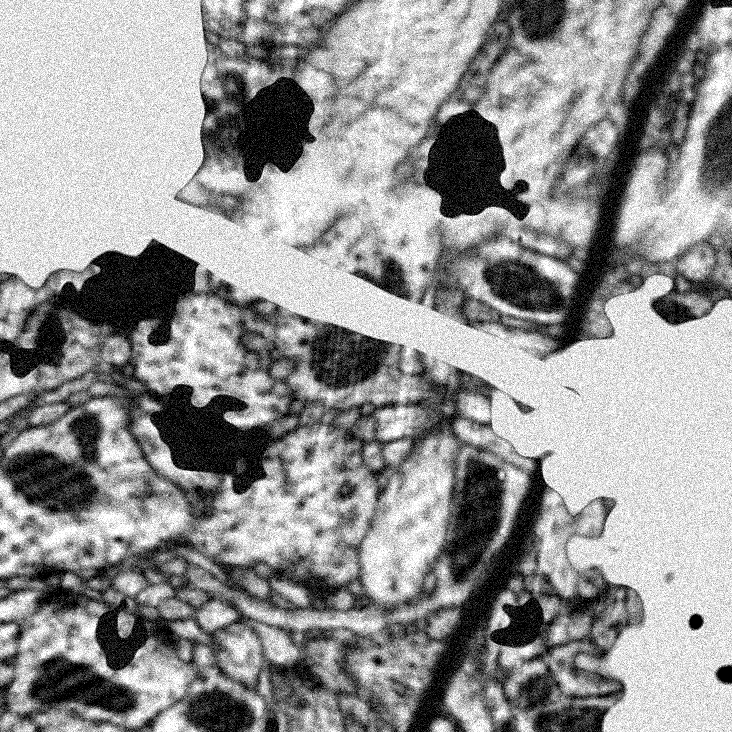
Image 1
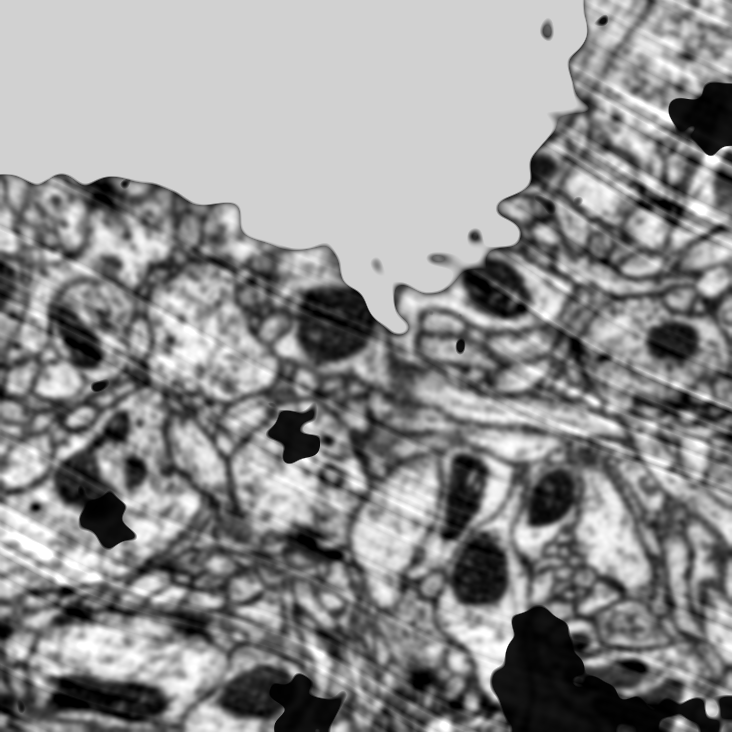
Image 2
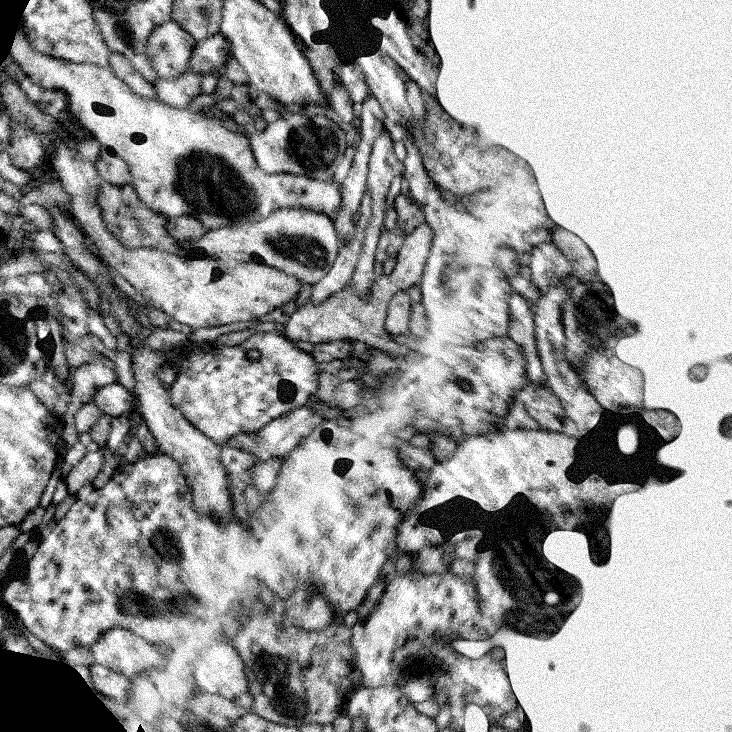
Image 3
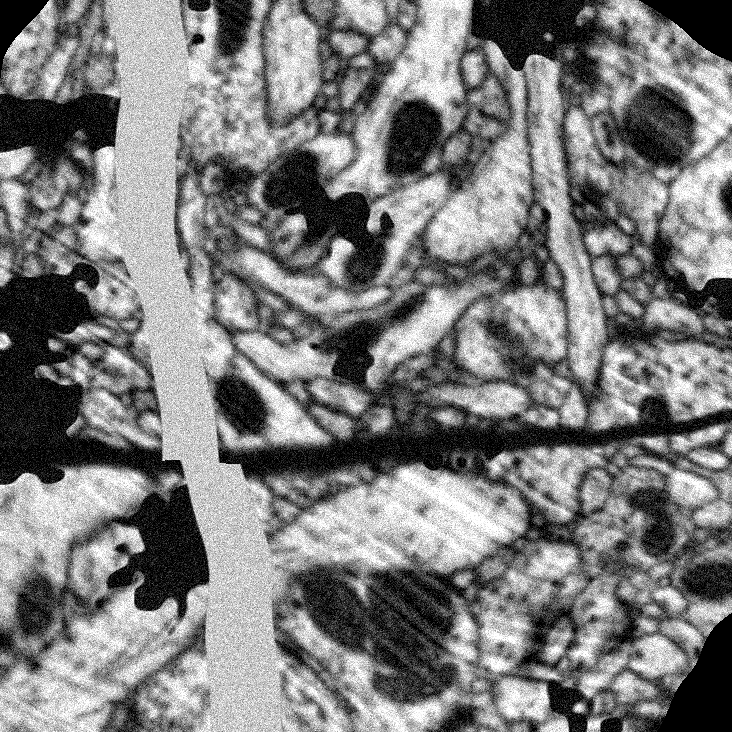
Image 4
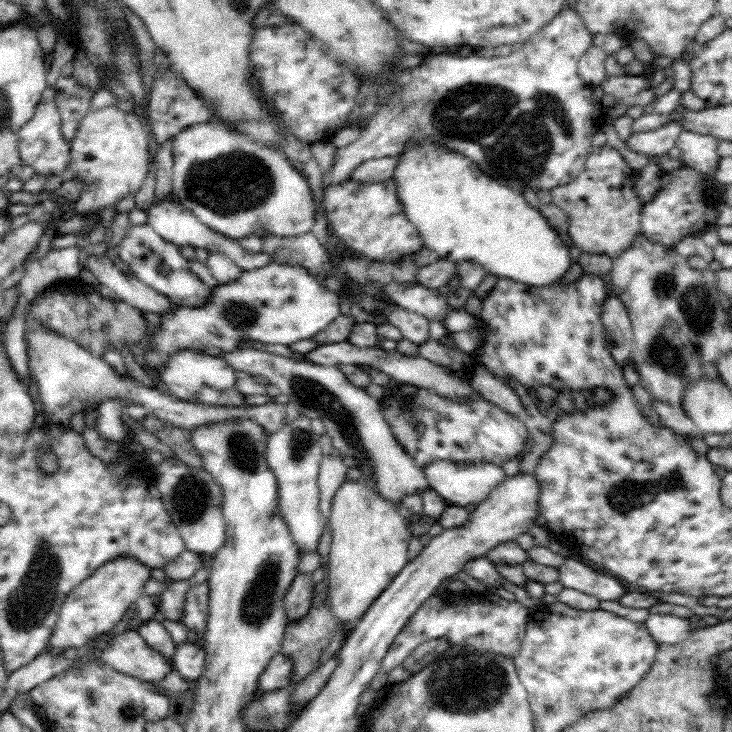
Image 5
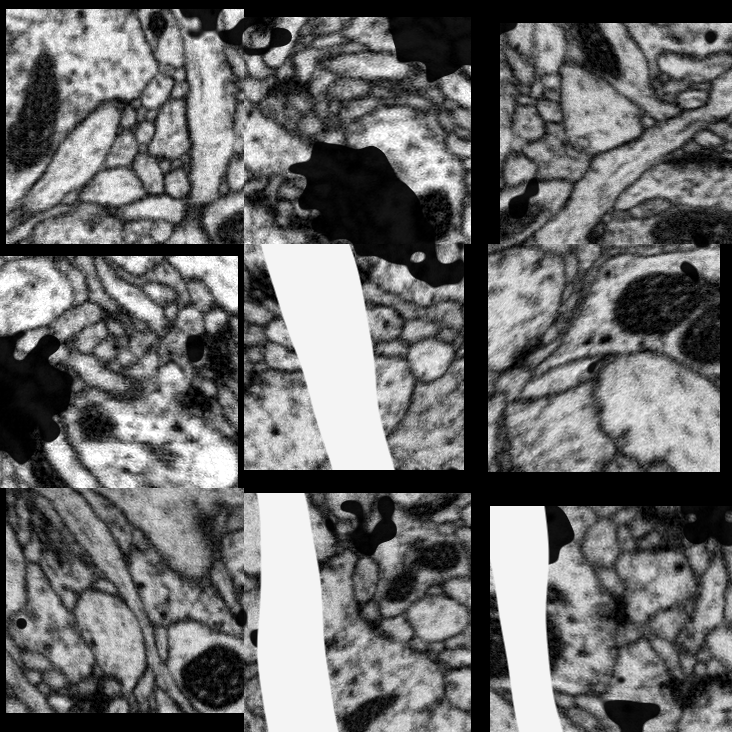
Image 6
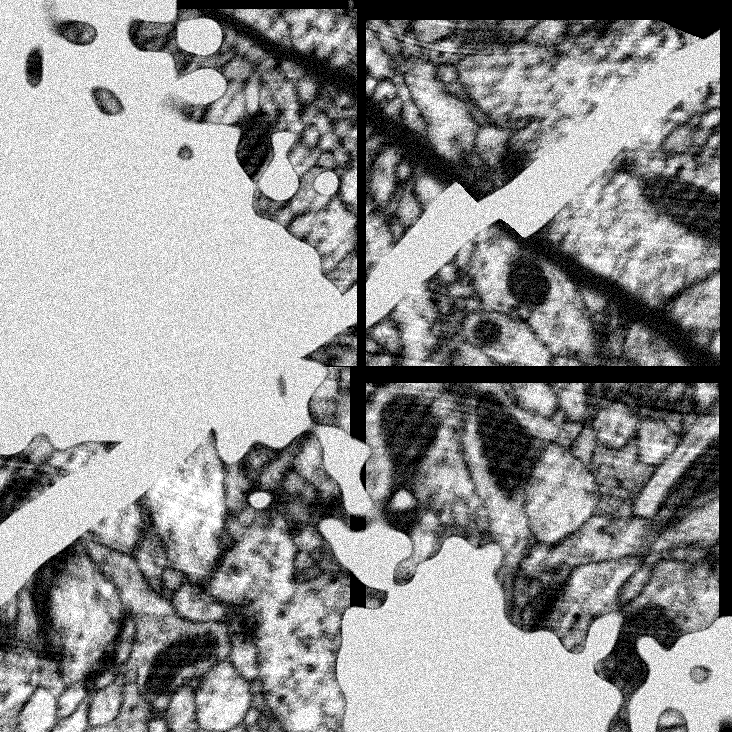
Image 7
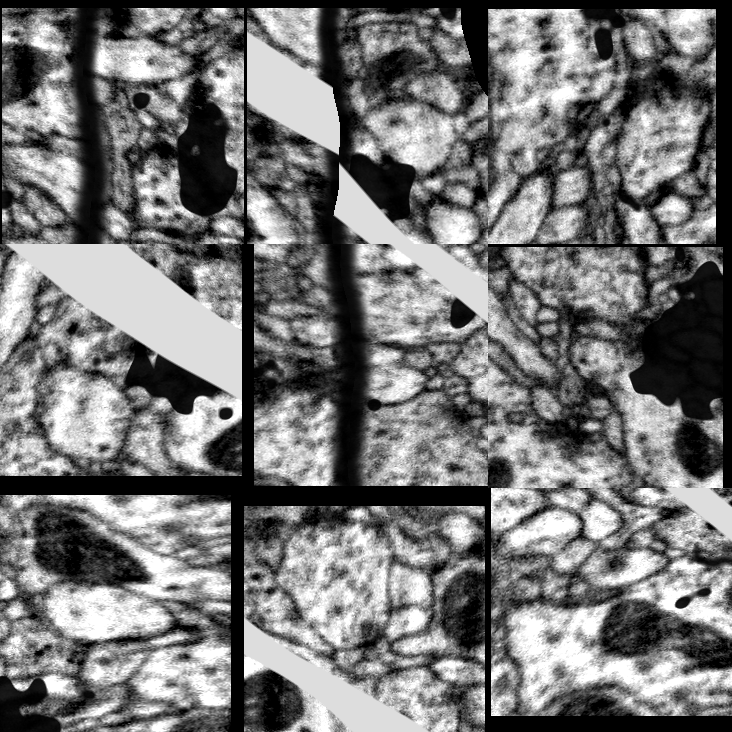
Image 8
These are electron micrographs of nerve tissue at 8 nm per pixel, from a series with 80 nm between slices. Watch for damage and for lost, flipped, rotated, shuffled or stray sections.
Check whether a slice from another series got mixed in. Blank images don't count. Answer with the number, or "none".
none

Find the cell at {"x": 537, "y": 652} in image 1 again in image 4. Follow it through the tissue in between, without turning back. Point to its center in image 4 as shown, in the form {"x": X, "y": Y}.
{"x": 388, "y": 46}

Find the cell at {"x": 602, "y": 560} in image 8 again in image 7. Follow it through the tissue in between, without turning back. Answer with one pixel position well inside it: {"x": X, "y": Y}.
{"x": 323, "y": 393}

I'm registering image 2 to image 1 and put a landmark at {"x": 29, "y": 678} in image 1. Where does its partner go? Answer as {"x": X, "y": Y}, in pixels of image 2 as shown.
{"x": 35, "y": 695}

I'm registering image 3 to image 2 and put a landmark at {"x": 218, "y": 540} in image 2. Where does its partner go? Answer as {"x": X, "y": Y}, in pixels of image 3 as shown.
{"x": 140, "y": 432}

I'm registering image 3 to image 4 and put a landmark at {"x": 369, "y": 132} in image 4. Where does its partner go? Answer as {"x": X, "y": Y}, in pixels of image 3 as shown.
{"x": 241, "y": 152}

